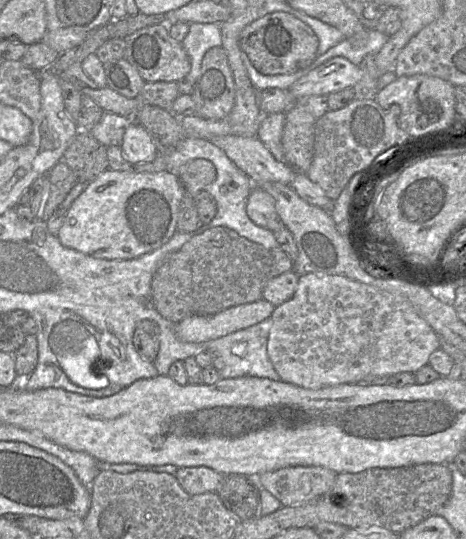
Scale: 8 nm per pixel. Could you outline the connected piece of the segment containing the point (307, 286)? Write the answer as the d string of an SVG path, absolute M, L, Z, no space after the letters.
M308 273L299 276L297 289L292 298L275 307L271 318L273 325L267 343L268 357L274 369L280 376L281 381L306 389L319 389L341 384L364 383L370 379L388 379L390 376L401 372L415 373L428 364L430 355L441 346L441 339L437 333L416 313L406 300L400 297L394 297L391 293L340 275Z

